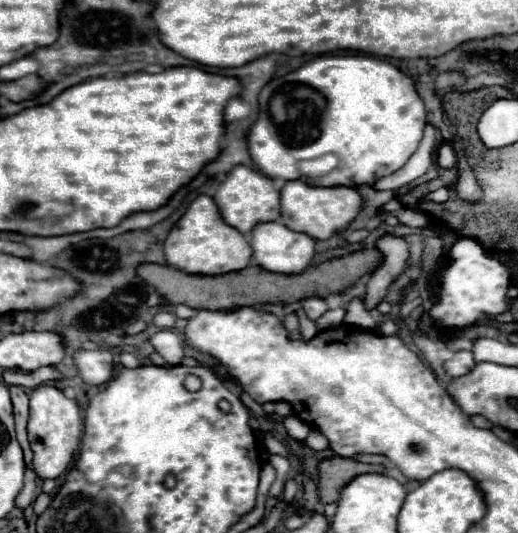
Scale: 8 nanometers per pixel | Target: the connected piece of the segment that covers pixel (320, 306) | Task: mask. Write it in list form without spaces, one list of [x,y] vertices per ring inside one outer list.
[[[311,297],[311,299],[303,301],[303,311],[307,313],[307,317],[311,321],[317,321],[327,311],[327,303],[323,299],[319,299],[319,297]]]

